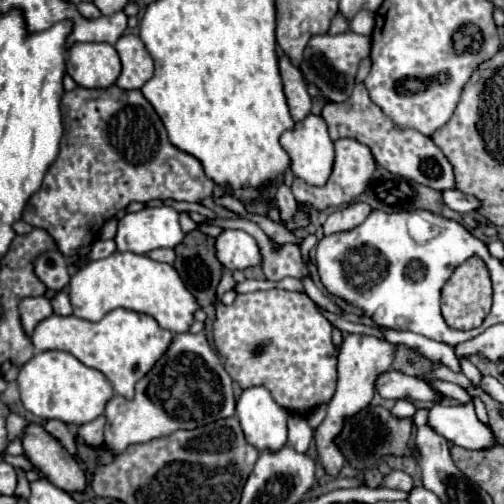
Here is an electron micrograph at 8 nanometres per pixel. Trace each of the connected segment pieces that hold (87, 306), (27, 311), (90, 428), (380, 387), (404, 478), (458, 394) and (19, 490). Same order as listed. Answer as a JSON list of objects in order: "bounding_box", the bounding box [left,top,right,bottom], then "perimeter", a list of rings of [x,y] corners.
[{"bounding_box":[68,252,200,334],"perimeter":[[[114,252],[108,258],[88,262],[72,276],[68,284],[68,296],[74,316],[78,318],[98,322],[110,310],[126,308],[152,316],[160,328],[170,330],[172,334],[188,332],[190,324],[194,322],[194,312],[200,308],[196,298],[186,290],[178,272],[170,264],[162,264],[132,252]]]},{"bounding_box":[18,296,52,336],"perimeter":[[[44,296],[24,298],[18,306],[18,312],[20,312],[20,322],[26,336],[32,336],[32,330],[36,328],[36,324],[52,316],[52,306],[50,306],[50,300]]]},{"bounding_box":[78,416,104,446],"perimeter":[[[104,416],[82,424],[78,428],[78,438],[82,438],[88,446],[102,446],[104,442]]]},{"bounding_box":[376,372,442,400],"perimeter":[[[384,372],[380,380],[376,382],[376,390],[382,398],[408,398],[408,400],[440,400],[442,394],[436,392],[426,380],[420,380],[416,376],[404,376],[400,372]]]},{"bounding_box":[382,470,412,492],"perimeter":[[[392,470],[388,476],[382,478],[382,484],[384,488],[396,488],[396,490],[404,490],[404,492],[410,492],[412,490],[412,478],[406,474],[406,472],[400,472],[400,470]]]},{"bounding_box":[432,378,472,404],"perimeter":[[[434,378],[432,384],[434,384],[434,386],[436,386],[444,396],[450,396],[450,398],[458,400],[460,404],[468,404],[468,402],[472,402],[472,396],[470,396],[462,386],[458,386],[458,384],[444,382],[444,380],[438,380],[438,378]]]},{"bounding_box":[16,468,30,498],"perimeter":[[[16,468],[16,474],[18,474],[18,486],[16,486],[16,494],[22,496],[22,498],[28,498],[30,496],[30,482],[26,478],[26,472],[22,468]]]}]

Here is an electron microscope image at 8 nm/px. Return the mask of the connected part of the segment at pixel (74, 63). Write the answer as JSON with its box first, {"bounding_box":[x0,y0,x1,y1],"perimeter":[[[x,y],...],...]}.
{"bounding_box":[68,42,120,88],"perimeter":[[[76,42],[68,48],[68,74],[82,88],[108,88],[120,76],[120,58],[112,44]]]}

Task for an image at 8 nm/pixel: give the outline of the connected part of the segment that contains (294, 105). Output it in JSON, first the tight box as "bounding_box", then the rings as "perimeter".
{"bounding_box":[280,56,312,122],"perimeter":[[[284,56],[284,58],[280,58],[280,76],[282,76],[282,82],[284,82],[284,94],[286,94],[286,100],[288,100],[288,106],[290,106],[290,114],[296,122],[300,122],[310,114],[310,106],[312,106],[312,100],[308,96],[302,74]]]}

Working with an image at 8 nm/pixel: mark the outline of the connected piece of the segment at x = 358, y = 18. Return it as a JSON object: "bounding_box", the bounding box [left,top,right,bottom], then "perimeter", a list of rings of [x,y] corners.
{"bounding_box":[350,10,374,36],"perimeter":[[[360,10],[350,22],[350,30],[354,30],[356,34],[364,34],[364,36],[372,34],[372,30],[374,30],[374,14],[368,12],[368,10]]]}

